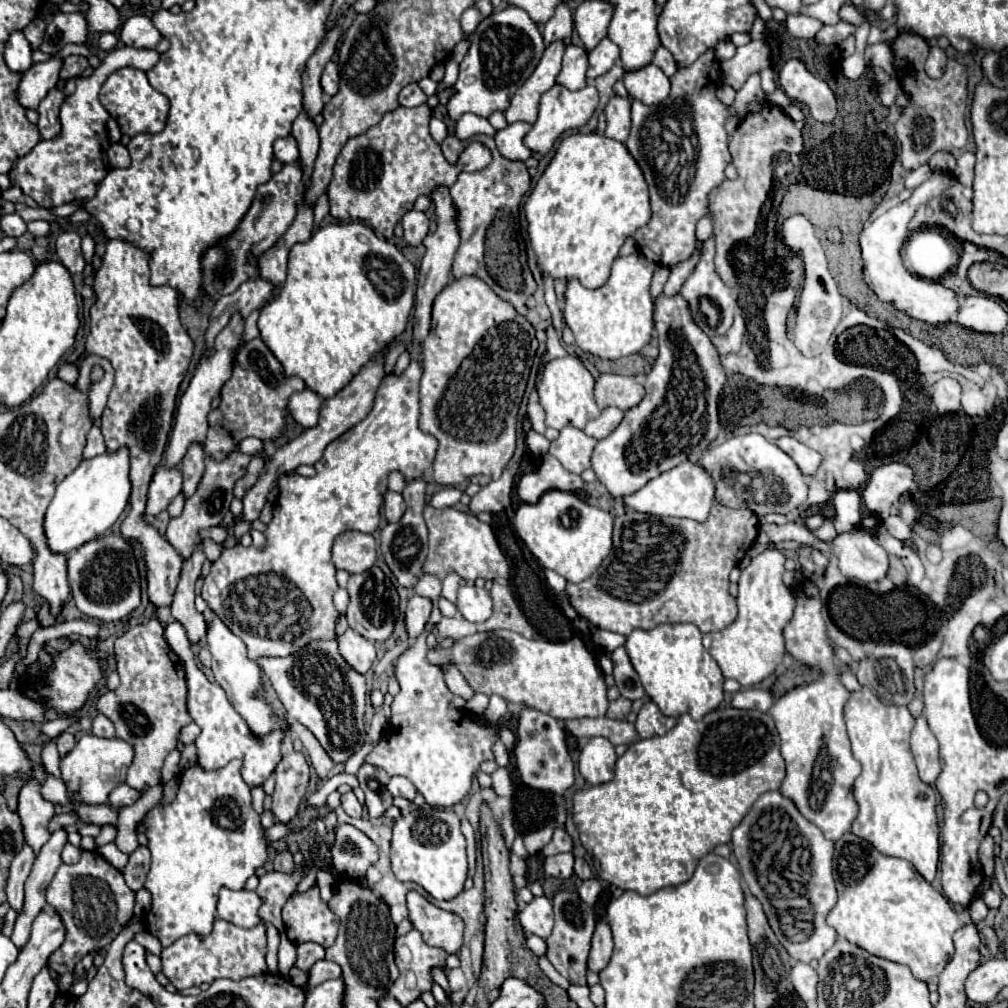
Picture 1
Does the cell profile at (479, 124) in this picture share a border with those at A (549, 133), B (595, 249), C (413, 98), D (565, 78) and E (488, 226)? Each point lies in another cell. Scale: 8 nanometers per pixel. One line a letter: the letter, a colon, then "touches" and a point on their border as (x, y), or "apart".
A: apart
B: apart
C: apart
D: apart
E: touches (481, 133)

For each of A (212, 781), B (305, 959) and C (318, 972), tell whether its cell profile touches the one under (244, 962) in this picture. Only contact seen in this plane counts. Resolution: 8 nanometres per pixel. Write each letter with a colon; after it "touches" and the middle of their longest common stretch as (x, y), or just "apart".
A: touches (192, 932)
B: apart
C: apart

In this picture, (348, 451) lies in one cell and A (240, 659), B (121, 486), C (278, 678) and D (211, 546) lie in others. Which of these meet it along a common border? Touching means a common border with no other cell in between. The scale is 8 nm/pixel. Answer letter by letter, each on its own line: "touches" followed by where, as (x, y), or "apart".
A: touches (235, 634)
B: apart
C: touches (297, 651)
D: touches (218, 556)

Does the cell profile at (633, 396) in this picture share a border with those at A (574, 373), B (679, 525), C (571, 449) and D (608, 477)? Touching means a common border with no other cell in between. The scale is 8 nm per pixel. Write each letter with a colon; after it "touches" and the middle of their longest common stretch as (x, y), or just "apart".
A: touches (594, 396)
B: apart
C: apart
D: touches (640, 400)

